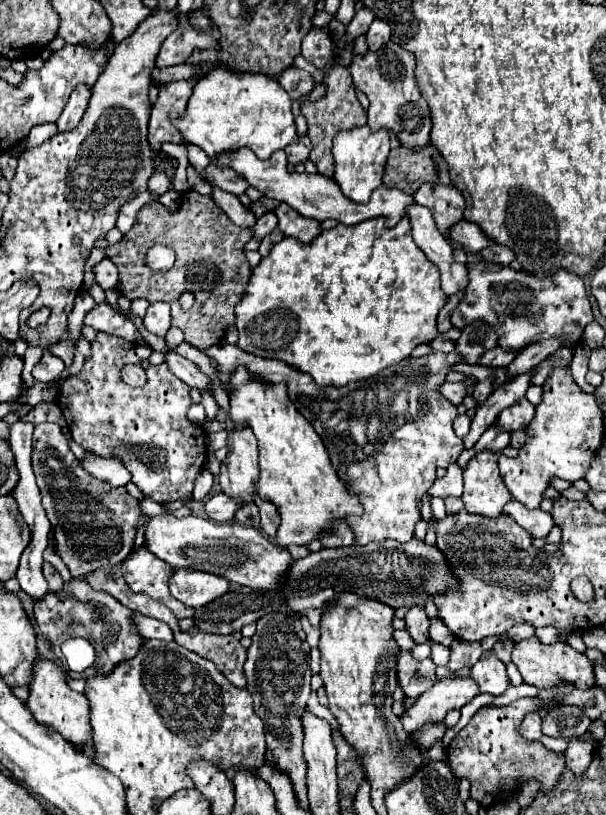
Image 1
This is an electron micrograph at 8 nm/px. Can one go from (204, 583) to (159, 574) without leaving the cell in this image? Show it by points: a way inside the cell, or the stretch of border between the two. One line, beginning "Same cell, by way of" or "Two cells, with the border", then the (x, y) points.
Two cells, with the border (175, 569), (174, 575), (169, 581), (169, 589), (172, 596), (182, 602), (182, 604), (197, 611)

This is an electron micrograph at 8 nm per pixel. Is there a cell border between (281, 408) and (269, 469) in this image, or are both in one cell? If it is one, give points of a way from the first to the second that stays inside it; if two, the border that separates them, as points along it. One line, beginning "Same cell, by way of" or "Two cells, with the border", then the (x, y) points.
Same cell, by way of (278, 439)

